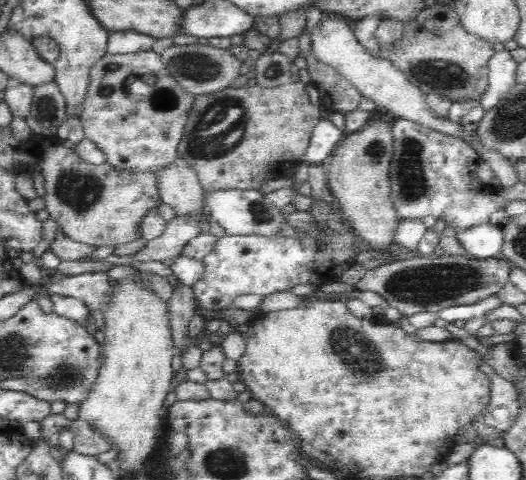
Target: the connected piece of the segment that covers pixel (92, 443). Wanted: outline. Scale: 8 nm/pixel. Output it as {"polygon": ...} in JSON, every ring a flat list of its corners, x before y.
{"polygon":[[77,419,71,422,69,427,74,437,73,451,78,454,98,458,99,454,113,450,109,439,93,429,87,422]]}

